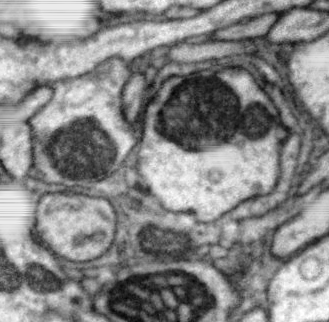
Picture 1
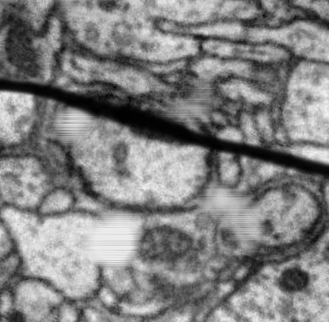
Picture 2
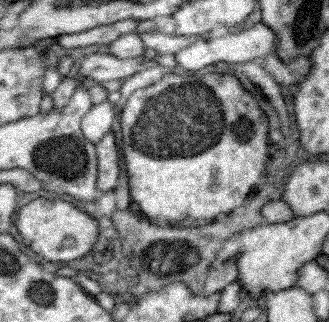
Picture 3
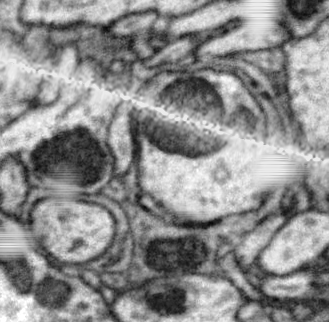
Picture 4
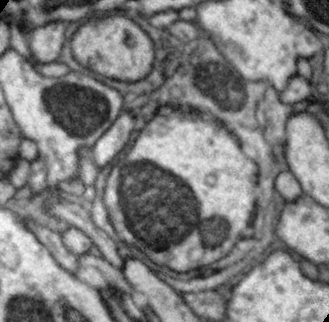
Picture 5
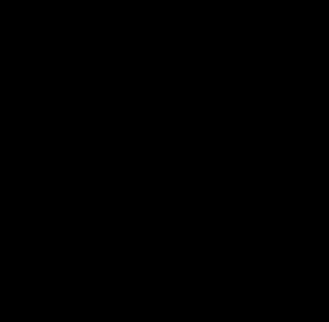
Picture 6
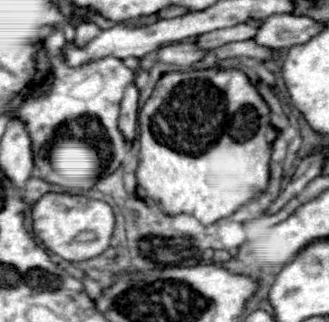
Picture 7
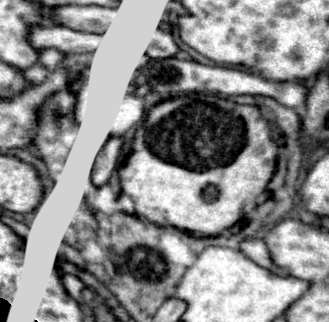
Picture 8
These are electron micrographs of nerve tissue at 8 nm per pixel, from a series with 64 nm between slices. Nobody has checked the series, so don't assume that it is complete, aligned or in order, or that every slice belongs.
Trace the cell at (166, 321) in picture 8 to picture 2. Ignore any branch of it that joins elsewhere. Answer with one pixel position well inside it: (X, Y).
(114, 273)

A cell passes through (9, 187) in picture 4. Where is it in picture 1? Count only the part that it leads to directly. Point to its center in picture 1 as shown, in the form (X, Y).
(15, 154)

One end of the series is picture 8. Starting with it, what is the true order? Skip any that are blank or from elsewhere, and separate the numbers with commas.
8, 2, 3, 5, 4, 7, 1

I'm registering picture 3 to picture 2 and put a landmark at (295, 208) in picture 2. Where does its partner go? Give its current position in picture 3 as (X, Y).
(37, 223)

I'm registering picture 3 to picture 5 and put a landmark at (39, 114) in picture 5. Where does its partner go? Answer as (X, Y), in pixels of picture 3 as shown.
(34, 132)

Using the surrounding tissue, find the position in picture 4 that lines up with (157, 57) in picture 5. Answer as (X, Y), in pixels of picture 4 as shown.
(108, 246)

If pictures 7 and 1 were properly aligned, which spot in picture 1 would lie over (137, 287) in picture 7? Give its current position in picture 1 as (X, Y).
(137, 283)

